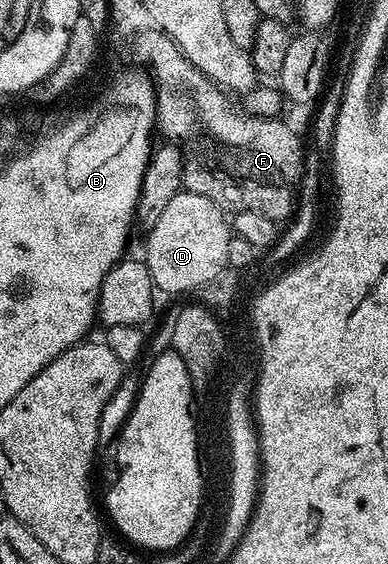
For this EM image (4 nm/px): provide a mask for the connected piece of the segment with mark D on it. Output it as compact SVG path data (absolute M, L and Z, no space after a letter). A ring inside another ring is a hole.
M181 191L168 202L168 207L156 218L156 226L148 229L150 236L146 240L146 253L144 259L148 270L154 279L154 287L159 293L162 292L190 292L202 289L206 283L219 274L222 268L227 267L228 242L232 235L228 216L217 204L213 204L206 196L195 192Z

